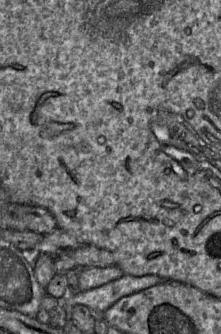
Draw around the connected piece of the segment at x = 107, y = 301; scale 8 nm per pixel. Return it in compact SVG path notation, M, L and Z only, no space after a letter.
M124 274L121 278L100 287L79 292L69 298L63 297L59 300L61 300L61 304L66 311L71 311L76 305L84 305L91 309L95 314L102 315L122 297L140 292L166 281L169 280L155 275L136 277Z

